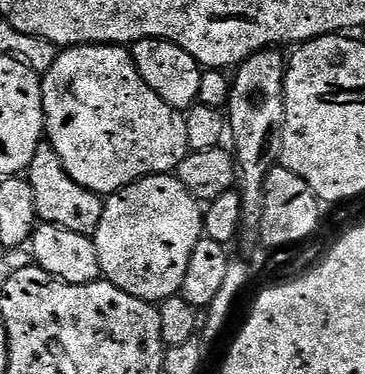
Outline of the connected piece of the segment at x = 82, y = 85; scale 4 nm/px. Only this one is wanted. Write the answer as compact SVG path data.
M74 44L58 52L61 53L54 58L53 65L43 72L41 89L43 90L43 110L45 111L45 136L47 143L55 150L55 154L59 154L59 158L63 162L63 170L67 170L67 174L71 174L71 178L75 178L75 182L79 182L79 186L97 193L102 198L112 196L114 192L126 188L129 184L134 184L137 180L142 180L144 176L176 173L183 158L190 153L187 142L187 122L178 109L167 106L167 102L163 102L163 98L159 98L159 94L155 94L155 90L151 90L151 86L147 86L147 82L143 82L133 61L132 51L119 44Z

